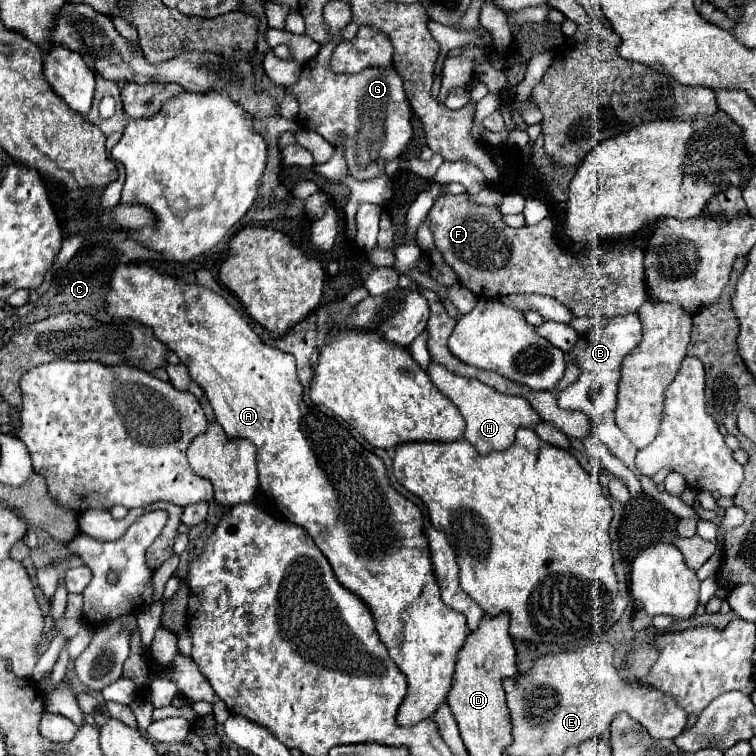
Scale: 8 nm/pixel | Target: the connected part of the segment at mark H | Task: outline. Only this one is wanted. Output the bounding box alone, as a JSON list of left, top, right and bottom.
[429,361,539,455]

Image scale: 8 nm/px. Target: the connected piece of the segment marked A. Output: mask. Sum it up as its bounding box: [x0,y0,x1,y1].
[103,263,469,725]

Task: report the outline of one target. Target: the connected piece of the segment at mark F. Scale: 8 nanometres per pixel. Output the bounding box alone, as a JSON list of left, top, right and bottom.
[429,193,647,317]

